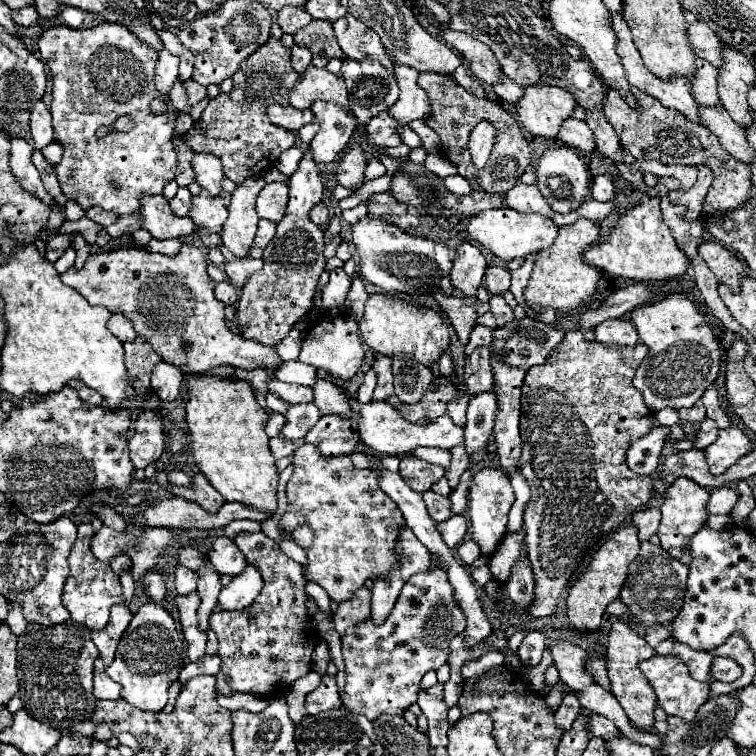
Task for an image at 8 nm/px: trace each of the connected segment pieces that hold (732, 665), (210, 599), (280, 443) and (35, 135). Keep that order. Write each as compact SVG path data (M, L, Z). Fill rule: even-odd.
M714 657L712 667L710 667L710 675L712 675L714 679L718 679L718 681L732 683L732 681L736 681L736 679L742 675L742 667L740 667L734 659Z
M206 559L206 569L198 571L198 593L202 597L200 609L198 609L198 623L202 631L208 631L208 617L212 615L212 609L216 607L216 599L220 593L220 575L214 571L210 561Z
M274 437L274 439L270 439L270 453L272 453L276 459L282 459L282 457L292 455L294 449L296 449L296 443L290 441L290 439L284 439L284 437Z
M38 101L32 109L30 117L30 135L34 139L34 149L44 149L48 143L52 143L52 115L46 109L44 101Z

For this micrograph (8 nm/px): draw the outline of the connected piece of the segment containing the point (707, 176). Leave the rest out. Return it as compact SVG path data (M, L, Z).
M698 165L698 179L696 179L694 187L688 189L688 191L670 191L668 199L670 199L672 205L682 205L686 209L686 213L684 213L686 221L694 221L702 213L702 201L708 193L710 183L712 183L710 167Z

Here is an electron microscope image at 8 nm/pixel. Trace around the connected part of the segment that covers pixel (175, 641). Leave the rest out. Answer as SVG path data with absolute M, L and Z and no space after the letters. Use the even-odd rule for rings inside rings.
M146 603L130 621L126 633L122 633L116 657L106 675L122 685L122 699L142 711L162 711L168 701L168 687L178 677L186 663L184 639L170 617L170 613L158 603Z

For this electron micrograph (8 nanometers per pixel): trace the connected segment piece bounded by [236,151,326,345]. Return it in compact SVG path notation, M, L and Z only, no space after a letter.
M308 151L308 153L304 153L304 157L298 165L298 171L290 177L288 209L286 209L284 219L278 223L276 237L264 249L264 255L262 255L264 267L258 273L250 275L246 281L246 287L242 287L242 295L240 295L238 307L236 307L236 323L240 327L242 337L260 341L262 345L278 345L290 333L290 329L312 309L316 285L324 271L326 257L324 257L324 229L314 225L310 221L308 213L322 199L322 191L324 191L324 185L322 185L322 177L320 177L320 167L314 163L314 159L310 157L310 151Z

